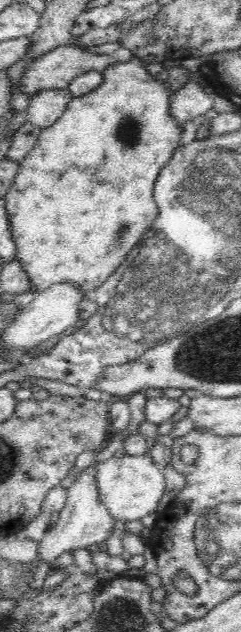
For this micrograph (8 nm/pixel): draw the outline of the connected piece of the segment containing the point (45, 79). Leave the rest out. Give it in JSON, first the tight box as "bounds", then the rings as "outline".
{"bounds":[19,44,117,97],"outline":[[[66,44],[56,47],[53,51],[46,53],[44,56],[37,57],[37,59],[26,69],[22,77],[19,88],[20,93],[28,94],[30,97],[34,96],[43,90],[58,90],[67,89],[70,83],[79,75],[90,71],[108,70],[117,65],[116,59],[112,55],[96,55],[96,53],[88,53],[82,48],[76,47],[72,44]]]}

